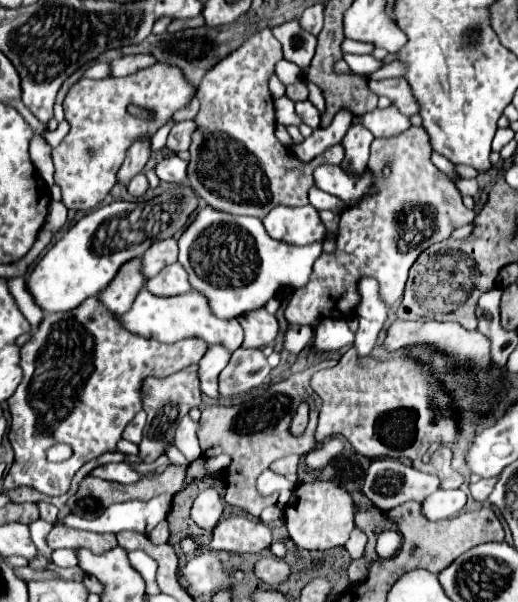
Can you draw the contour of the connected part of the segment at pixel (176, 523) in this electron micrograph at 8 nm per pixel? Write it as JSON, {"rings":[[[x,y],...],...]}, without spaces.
{"rings":[[[196,479],[194,483],[190,483],[182,493],[176,493],[174,495],[174,501],[172,501],[172,509],[170,509],[170,513],[168,513],[168,525],[170,525],[170,539],[168,539],[168,543],[174,547],[174,549],[180,549],[180,543],[182,543],[182,539],[186,539],[186,535],[190,537],[190,535],[198,535],[200,533],[200,529],[196,527],[196,523],[190,519],[190,507],[192,507],[192,499],[196,499],[196,495],[200,493],[200,491],[204,491],[206,487],[216,487],[216,489],[220,489],[218,485],[216,485],[216,481],[214,479]]]}

